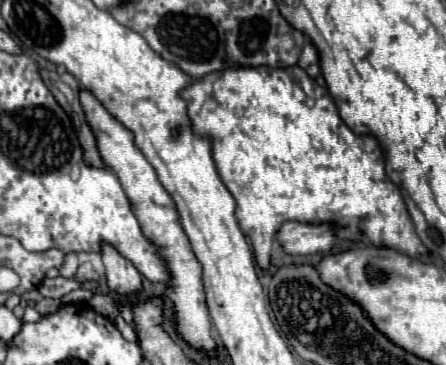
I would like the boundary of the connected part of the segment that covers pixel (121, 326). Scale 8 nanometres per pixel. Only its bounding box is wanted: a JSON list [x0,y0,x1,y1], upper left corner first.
[114,317,136,341]

